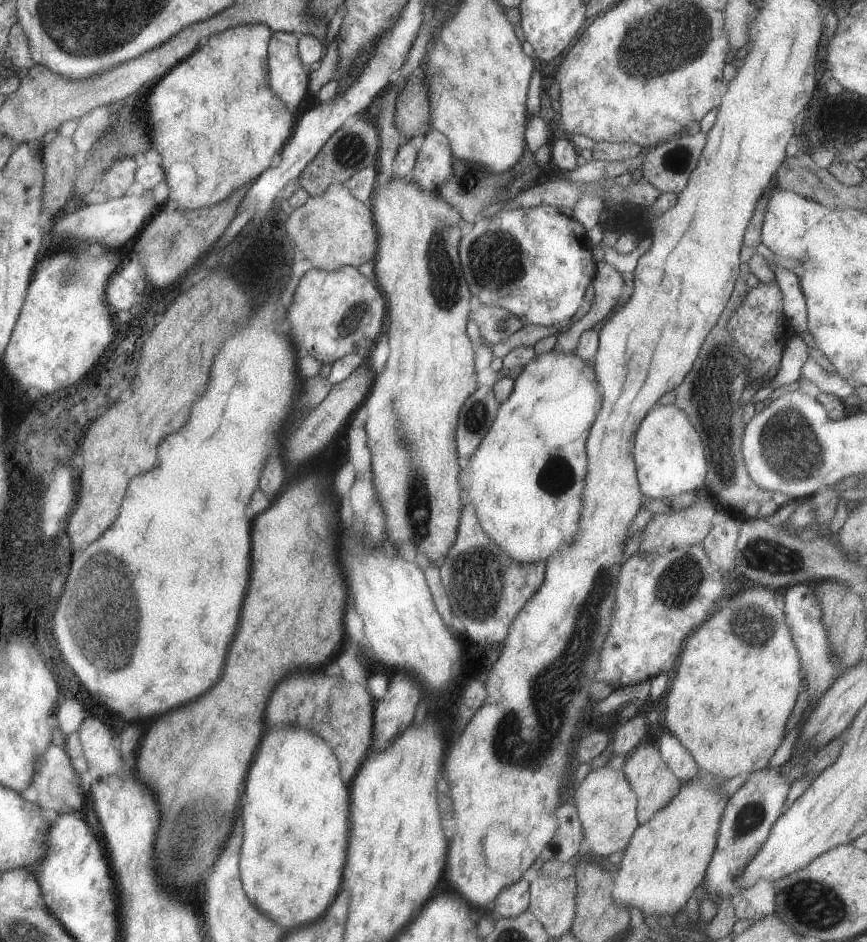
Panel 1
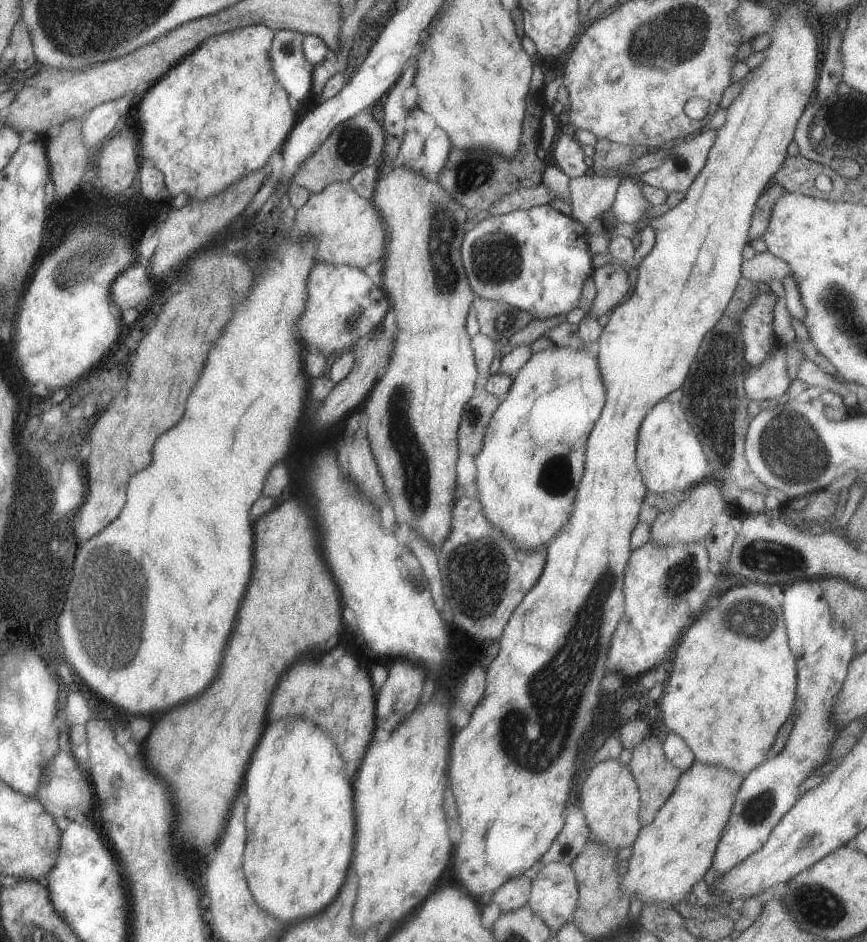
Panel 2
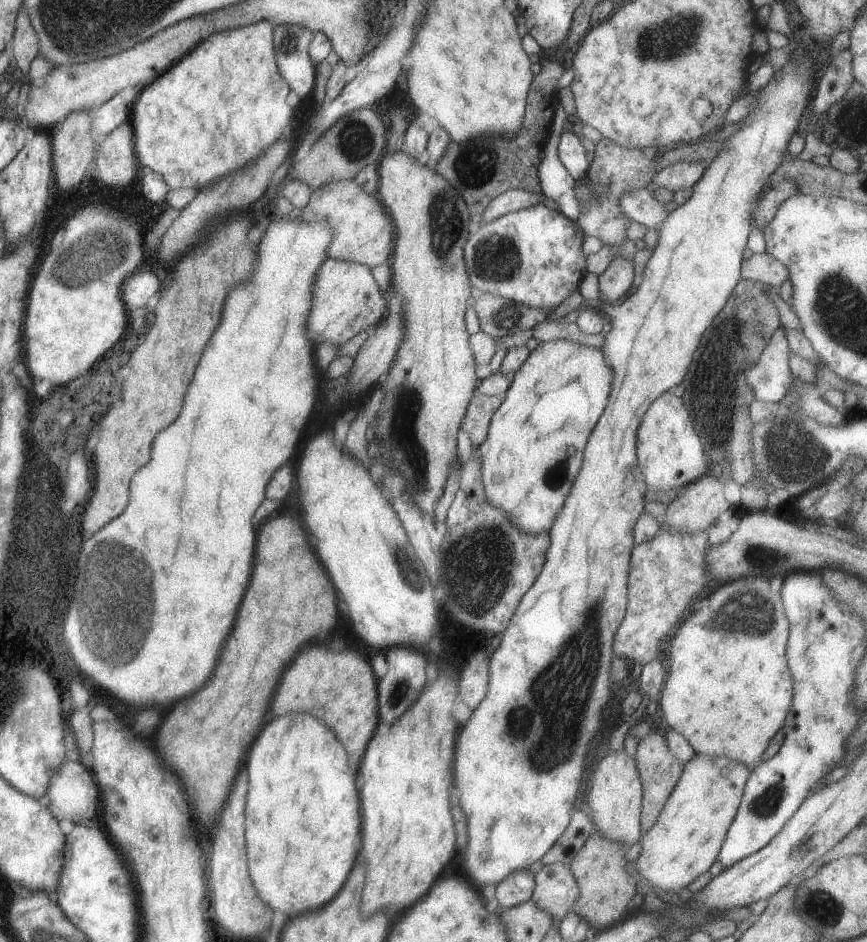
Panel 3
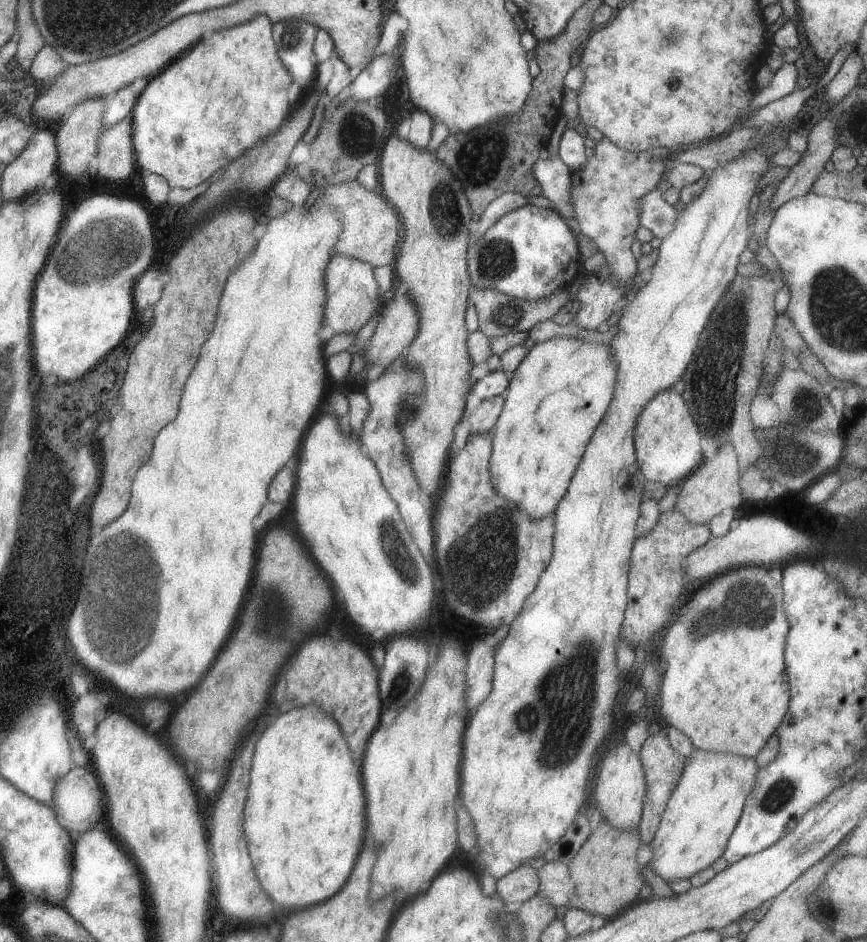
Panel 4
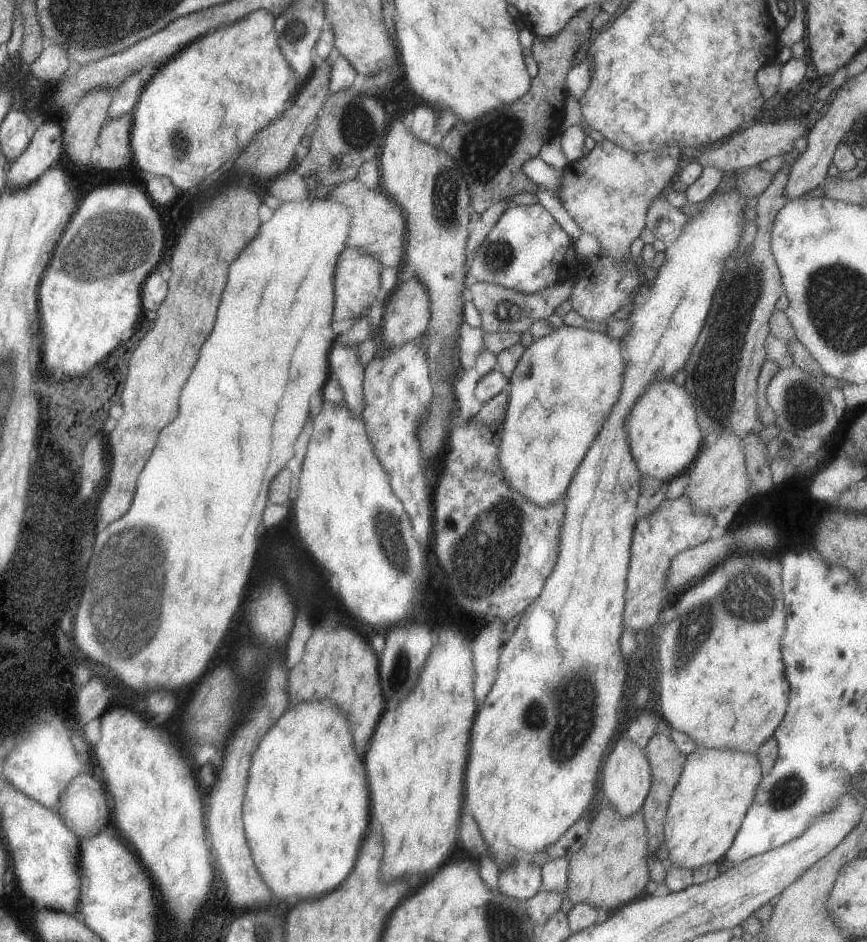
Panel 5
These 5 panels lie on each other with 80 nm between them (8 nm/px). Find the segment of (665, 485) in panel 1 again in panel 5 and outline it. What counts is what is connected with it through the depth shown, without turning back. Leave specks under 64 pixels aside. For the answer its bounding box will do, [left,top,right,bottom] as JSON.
[625,378,704,483]

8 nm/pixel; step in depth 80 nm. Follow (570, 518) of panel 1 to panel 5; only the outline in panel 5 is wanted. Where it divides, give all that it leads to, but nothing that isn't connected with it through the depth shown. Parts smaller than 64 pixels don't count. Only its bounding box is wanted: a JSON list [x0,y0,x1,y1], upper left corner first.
[499,324,626,507]

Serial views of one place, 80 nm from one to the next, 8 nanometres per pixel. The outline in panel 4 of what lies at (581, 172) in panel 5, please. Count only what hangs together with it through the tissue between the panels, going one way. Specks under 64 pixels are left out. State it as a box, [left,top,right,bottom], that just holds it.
[571,137,673,283]

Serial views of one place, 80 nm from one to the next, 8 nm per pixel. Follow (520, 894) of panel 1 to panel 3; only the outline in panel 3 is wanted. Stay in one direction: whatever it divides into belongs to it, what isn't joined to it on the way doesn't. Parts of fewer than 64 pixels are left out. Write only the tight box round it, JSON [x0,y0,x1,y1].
[495,869,535,909]

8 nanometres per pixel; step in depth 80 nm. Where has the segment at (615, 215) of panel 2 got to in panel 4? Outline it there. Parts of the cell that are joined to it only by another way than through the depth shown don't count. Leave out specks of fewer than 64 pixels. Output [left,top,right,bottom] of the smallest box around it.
[639,188,679,238]

